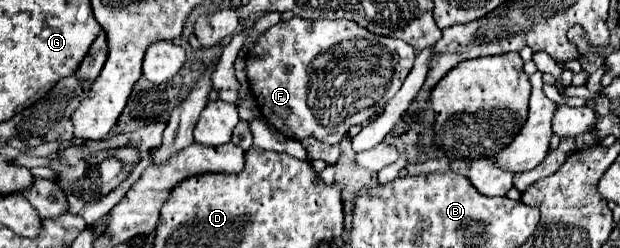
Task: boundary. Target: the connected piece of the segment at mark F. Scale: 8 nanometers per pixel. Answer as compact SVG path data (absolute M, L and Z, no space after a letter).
M294 16L290 22L278 22L276 26L268 28L260 40L256 42L256 46L246 54L246 70L248 70L248 82L250 82L250 88L252 88L252 94L256 98L256 102L260 104L260 112L262 116L274 126L278 128L284 136L292 136L294 140L304 140L304 138L316 138L316 140L322 140L322 142L340 142L348 128L354 126L354 124L362 124L364 120L368 120L370 116L374 116L380 108L384 108L388 104L388 100L400 90L404 78L408 76L408 72L412 70L414 66L414 48L410 44L406 44L404 40L398 40L398 38L386 38L386 36L378 36L378 34L372 34L368 32L366 28L360 28L358 24L350 22L350 20L304 20L304 18L298 18Z

